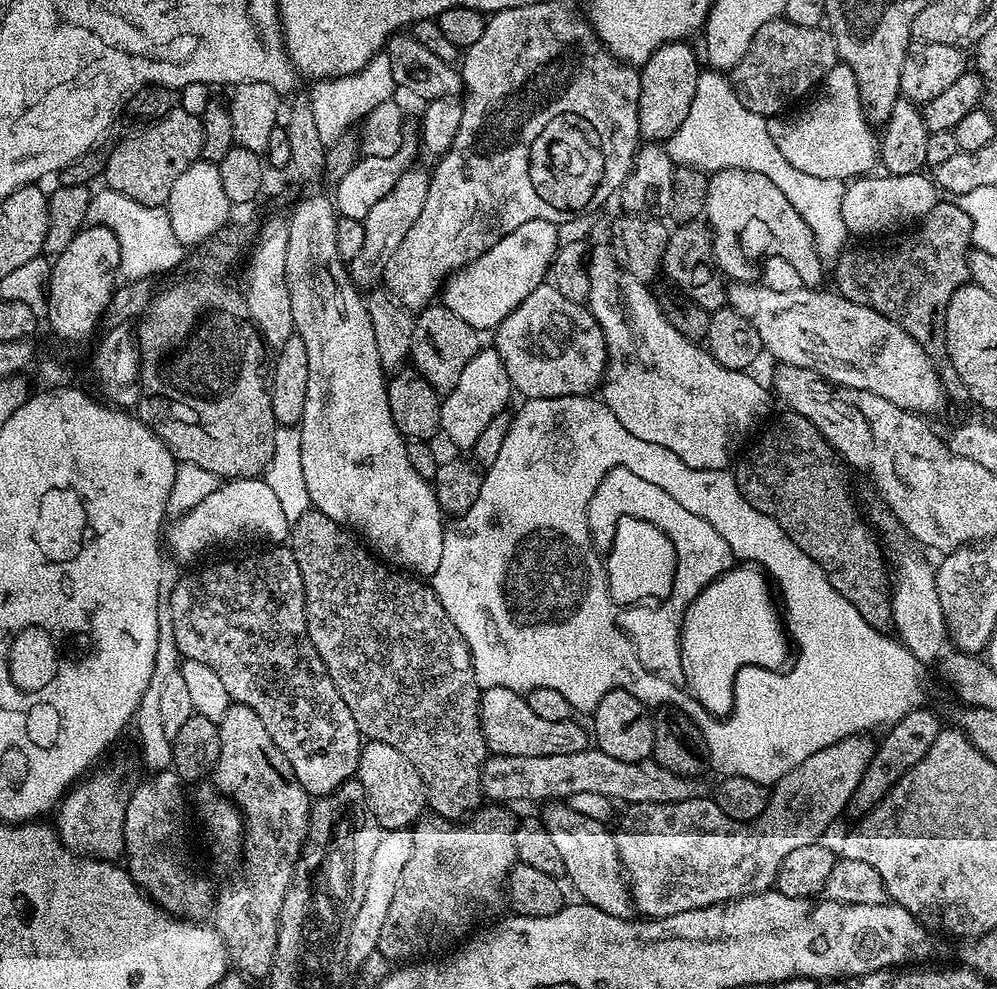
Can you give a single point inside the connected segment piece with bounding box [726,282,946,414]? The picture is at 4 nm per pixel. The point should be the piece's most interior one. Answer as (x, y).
(850, 344)

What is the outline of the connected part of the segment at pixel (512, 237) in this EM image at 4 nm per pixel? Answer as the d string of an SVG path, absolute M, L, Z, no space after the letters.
M545 220L522 222L518 230L494 242L494 246L477 260L470 261L448 277L442 288L444 307L477 330L495 330L534 289L545 283L548 268L560 247L556 227Z

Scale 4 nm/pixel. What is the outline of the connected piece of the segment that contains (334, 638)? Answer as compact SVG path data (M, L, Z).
M315 510L303 512L291 525L290 547L294 554L294 562L298 562L298 570L302 574L308 637L314 650L318 650L334 686L338 686L338 694L342 694L342 702L346 702L346 706L350 706L350 714L354 714L354 722L358 726L361 737L386 742L386 746L394 746L394 750L401 751L421 776L427 807L429 809L432 807L431 811L437 816L443 816L445 820L463 821L482 804L480 768L489 755L488 743L485 742L484 734L480 731L480 694L482 689L476 681L470 650L466 646L462 634L454 626L454 622L450 622L442 602L436 597L436 591L423 579L412 574L405 574L377 558L349 529L330 518L326 518L326 514Z

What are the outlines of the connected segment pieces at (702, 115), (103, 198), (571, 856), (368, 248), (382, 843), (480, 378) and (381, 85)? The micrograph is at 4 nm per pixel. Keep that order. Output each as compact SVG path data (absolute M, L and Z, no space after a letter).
M704 70L698 78L694 90L694 102L685 121L678 126L664 147L673 165L686 168L703 168L705 173L720 172L723 168L741 168L751 172L761 172L790 198L790 206L810 226L816 237L816 249L821 260L834 262L845 251L850 240L846 222L842 218L842 200L846 187L845 181L834 178L814 178L814 174L802 174L782 158L774 138L770 138L768 120L750 110L738 98L729 77L721 71Z
M104 186L93 195L88 207L88 224L101 224L114 230L120 251L119 275L125 281L156 278L159 272L168 272L184 260L185 245L174 238L170 230L170 214L164 206L146 206L118 194L118 190Z
M552 802L542 813L542 819L558 854L562 857L564 876L576 887L581 901L598 910L606 910L606 914L614 914L614 918L633 919L634 905L632 889L620 865L620 855L616 845L613 829L607 828L600 820L587 816L584 812L575 812L564 802Z
M412 166L404 171L394 182L386 198L378 198L378 202L370 206L370 214L366 214L363 218L366 242L362 242L362 250L358 250L358 254L350 262L352 281L361 290L375 289L378 282L383 281L386 262L390 262L390 254L398 250L398 242L406 238L418 214L422 214L422 205L426 203L426 190L430 176L427 171L423 172L422 169L416 167Z
M407 827L396 831L385 831L381 835L378 847L374 850L374 858L370 858L370 874L366 877L366 894L362 897L362 906L358 906L358 914L354 914L354 922L350 922L347 959L349 965L362 965L366 962L366 958L370 958L372 952L377 951L378 938L382 938L382 925L386 923L390 901L394 899L398 878L402 878L402 870L411 853L412 833Z
M481 347L480 352L474 354L470 362L466 362L462 375L458 377L458 386L454 386L454 390L441 399L440 432L448 435L454 447L472 449L474 442L478 442L482 435L482 430L486 430L490 418L509 407L508 399L511 396L514 396L514 389L502 358L496 353L495 347Z
M385 50L376 52L374 58L354 75L340 75L333 79L315 81L308 98L314 123L317 125L318 136L327 146L332 144L344 132L349 131L352 122L357 123L366 116L370 109L393 99L396 94L396 84L391 71L391 63Z

